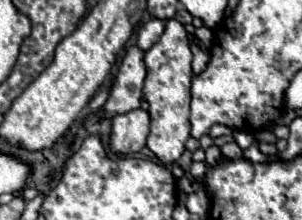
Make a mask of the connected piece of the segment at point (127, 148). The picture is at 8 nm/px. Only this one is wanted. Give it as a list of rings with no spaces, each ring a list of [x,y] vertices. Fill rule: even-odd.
[[[136,109],[112,119],[110,131],[110,151],[116,157],[134,155],[146,147],[150,133],[150,117],[146,111]]]

